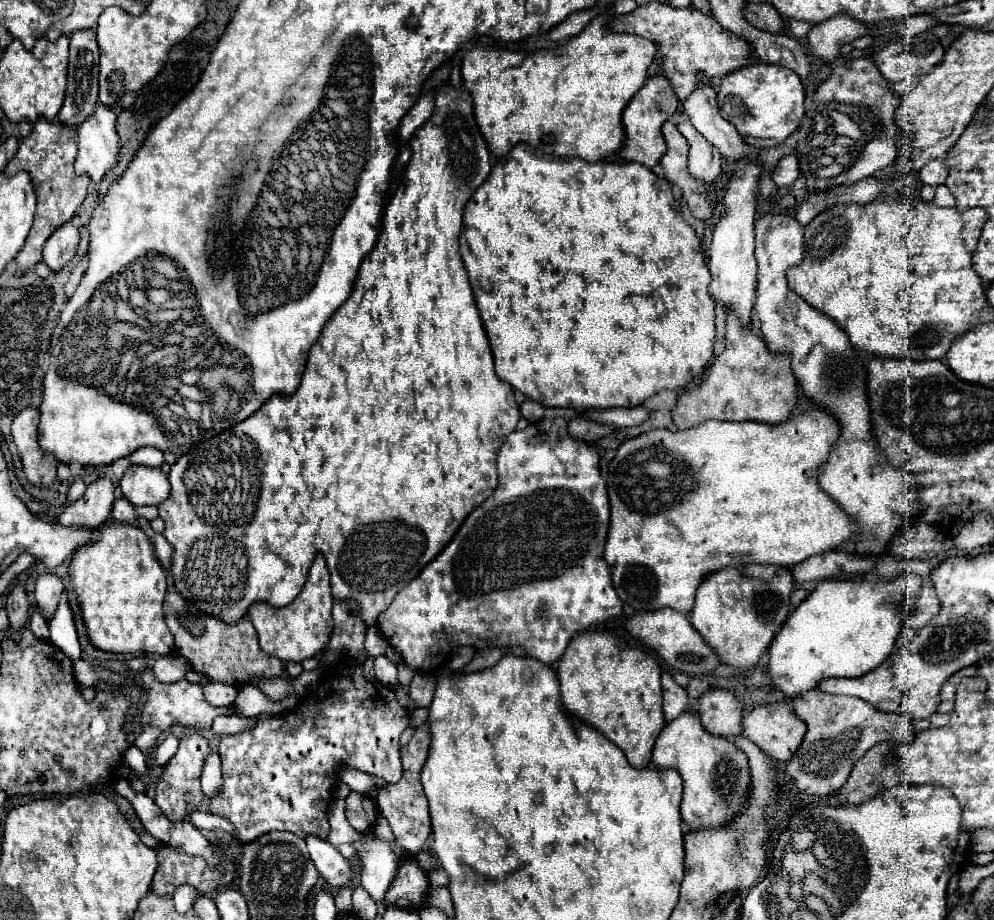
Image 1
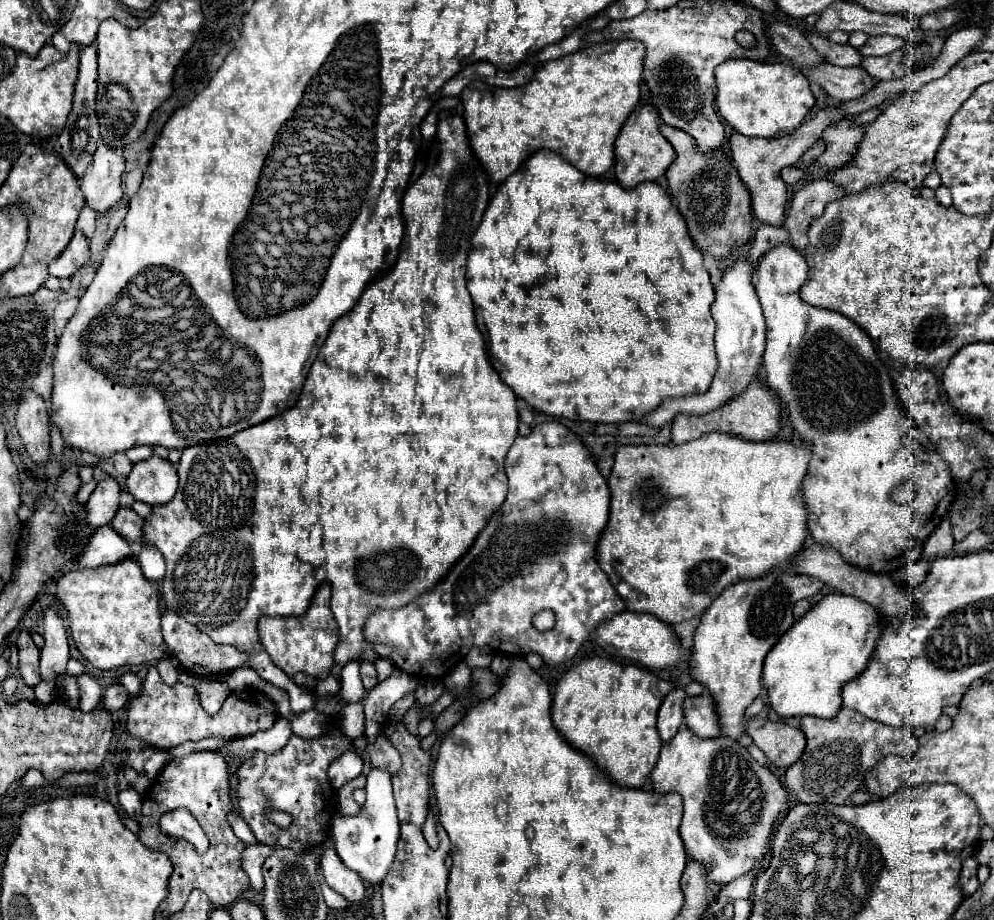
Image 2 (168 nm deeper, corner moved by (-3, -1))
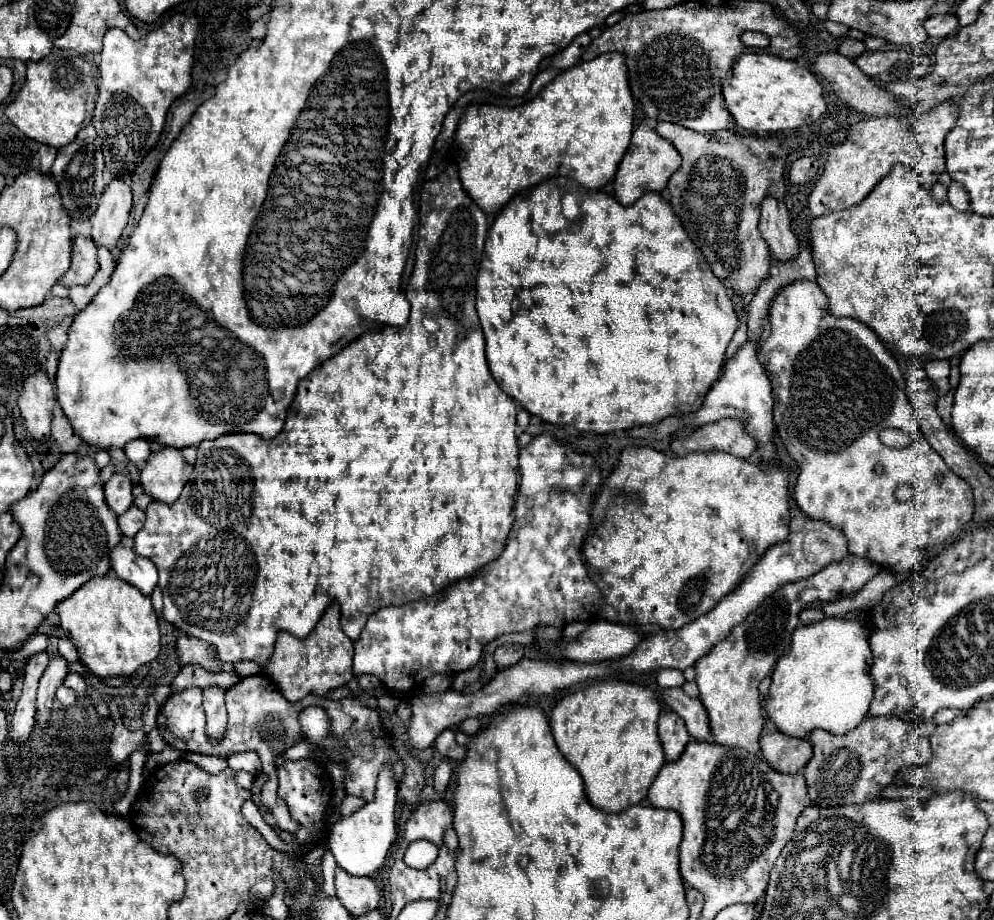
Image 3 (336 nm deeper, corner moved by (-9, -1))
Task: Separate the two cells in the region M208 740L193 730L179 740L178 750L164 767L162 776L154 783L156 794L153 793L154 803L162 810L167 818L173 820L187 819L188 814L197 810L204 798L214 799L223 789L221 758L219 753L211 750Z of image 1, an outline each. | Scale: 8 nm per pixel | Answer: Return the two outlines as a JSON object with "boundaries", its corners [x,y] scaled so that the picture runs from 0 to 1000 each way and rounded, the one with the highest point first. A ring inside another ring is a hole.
{"boundaries":[[[[194,793],[194,797],[185,799],[180,804],[179,815],[175,823],[171,825],[165,834],[163,843],[155,851],[157,852],[157,863],[154,862],[155,873],[163,880],[168,889],[174,891],[188,890],[189,885],[198,880],[205,872],[205,862],[202,859],[202,841],[205,829],[212,818],[209,804]]],[[[212,816],[205,829],[202,841],[202,859],[205,866],[215,868],[224,858],[224,845],[222,837],[222,824],[220,818]]]]}

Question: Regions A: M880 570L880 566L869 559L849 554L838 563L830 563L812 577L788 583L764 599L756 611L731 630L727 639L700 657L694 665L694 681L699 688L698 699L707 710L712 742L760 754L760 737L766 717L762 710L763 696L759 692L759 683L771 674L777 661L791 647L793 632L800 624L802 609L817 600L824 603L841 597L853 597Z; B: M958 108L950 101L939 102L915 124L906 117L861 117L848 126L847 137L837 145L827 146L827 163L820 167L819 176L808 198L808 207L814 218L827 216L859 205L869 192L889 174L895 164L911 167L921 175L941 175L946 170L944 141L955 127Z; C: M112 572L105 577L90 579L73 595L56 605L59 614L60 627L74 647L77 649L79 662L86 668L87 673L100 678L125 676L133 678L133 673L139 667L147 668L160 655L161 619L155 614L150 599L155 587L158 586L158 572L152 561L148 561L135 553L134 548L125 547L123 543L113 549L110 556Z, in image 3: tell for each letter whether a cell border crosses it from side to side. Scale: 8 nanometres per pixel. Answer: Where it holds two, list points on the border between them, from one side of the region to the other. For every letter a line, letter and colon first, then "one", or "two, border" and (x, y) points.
A: one
B: one
C: two, border (110, 573), (132, 584), (149, 598)

